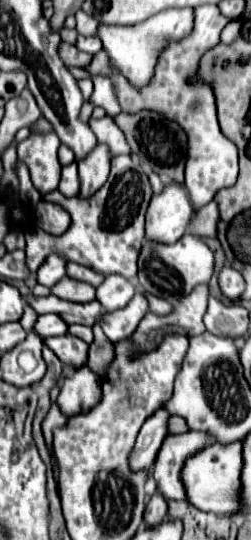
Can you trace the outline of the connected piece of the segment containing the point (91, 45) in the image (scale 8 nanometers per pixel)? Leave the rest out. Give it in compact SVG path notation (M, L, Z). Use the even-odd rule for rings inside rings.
M79 36L77 48L79 48L79 50L85 50L85 52L89 52L89 54L97 54L97 52L103 48L103 44L101 44L99 38L85 38L85 36Z

